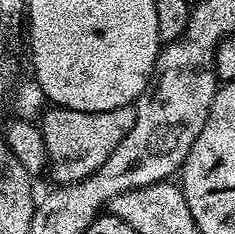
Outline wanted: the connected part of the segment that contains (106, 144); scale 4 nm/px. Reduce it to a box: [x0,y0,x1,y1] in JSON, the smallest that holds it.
[39,105,136,184]

